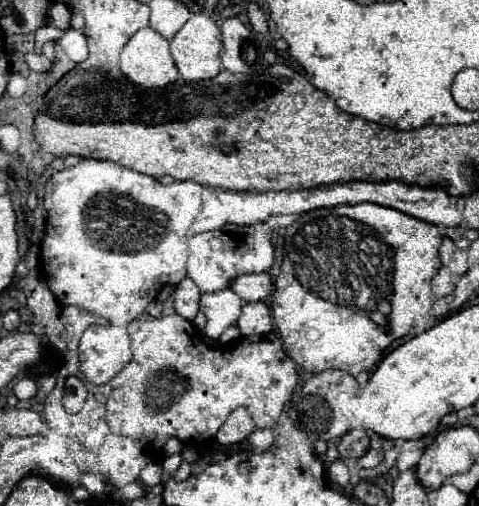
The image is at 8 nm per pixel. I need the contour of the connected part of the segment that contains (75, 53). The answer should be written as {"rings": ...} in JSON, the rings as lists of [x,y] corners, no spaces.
{"rings":[[[70,30],[70,32],[66,32],[58,42],[60,42],[60,46],[64,48],[64,52],[66,52],[74,62],[82,62],[82,60],[88,56],[88,46],[86,46],[86,36],[84,36],[84,32]]]}

